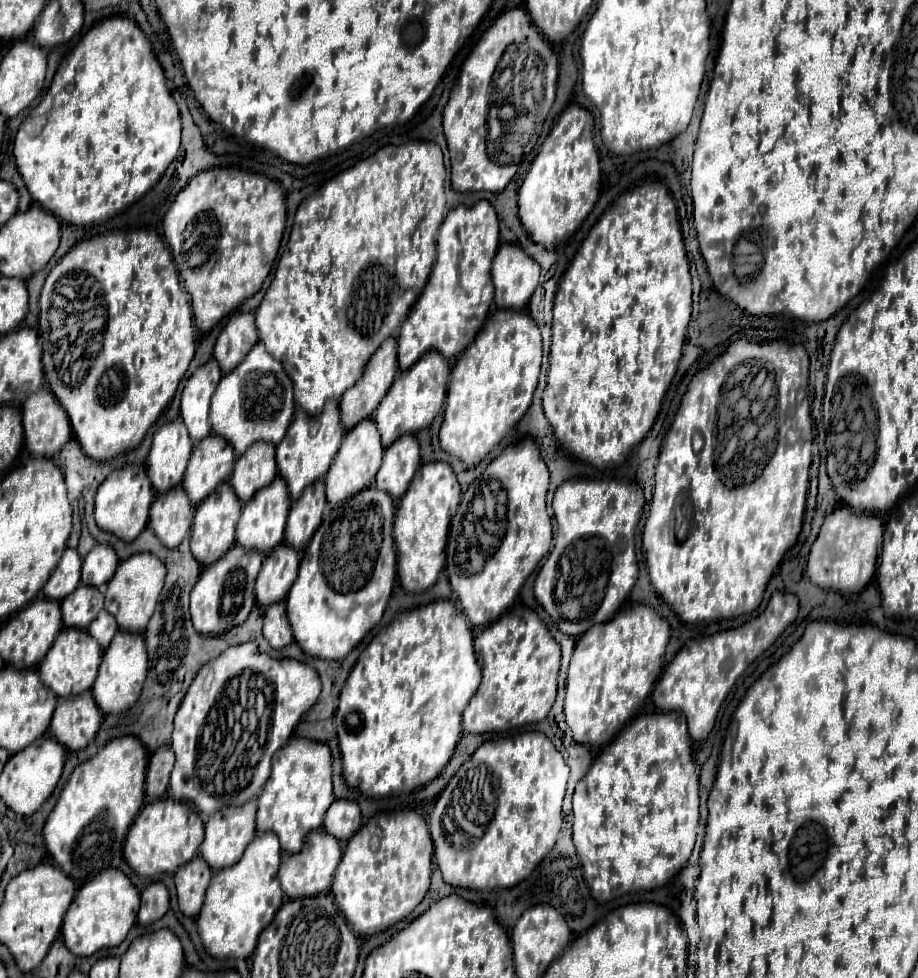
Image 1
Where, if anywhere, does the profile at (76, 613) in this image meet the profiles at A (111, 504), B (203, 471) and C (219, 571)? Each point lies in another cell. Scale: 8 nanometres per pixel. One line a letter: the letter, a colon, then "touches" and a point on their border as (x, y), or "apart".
A: apart
B: apart
C: apart

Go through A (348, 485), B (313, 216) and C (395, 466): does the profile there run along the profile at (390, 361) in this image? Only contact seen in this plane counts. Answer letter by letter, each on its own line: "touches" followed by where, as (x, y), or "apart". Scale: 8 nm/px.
A: touches (358, 422)
B: touches (363, 367)
C: apart

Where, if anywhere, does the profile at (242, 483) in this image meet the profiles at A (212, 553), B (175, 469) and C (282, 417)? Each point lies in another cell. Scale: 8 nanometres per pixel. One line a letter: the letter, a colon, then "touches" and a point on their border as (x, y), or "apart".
A: touches (234, 492)
B: apart
C: touches (256, 442)

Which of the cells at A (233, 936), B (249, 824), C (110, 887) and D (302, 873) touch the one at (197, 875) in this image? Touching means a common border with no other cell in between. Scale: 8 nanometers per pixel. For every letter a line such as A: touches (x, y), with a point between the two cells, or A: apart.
A: touches (205, 893)
B: touches (207, 862)
C: apart
D: apart

